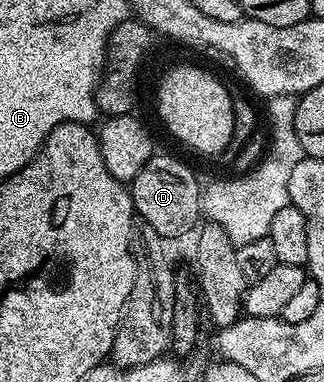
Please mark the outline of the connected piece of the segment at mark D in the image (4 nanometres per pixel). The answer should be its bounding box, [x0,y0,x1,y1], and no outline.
[129,154,201,241]

